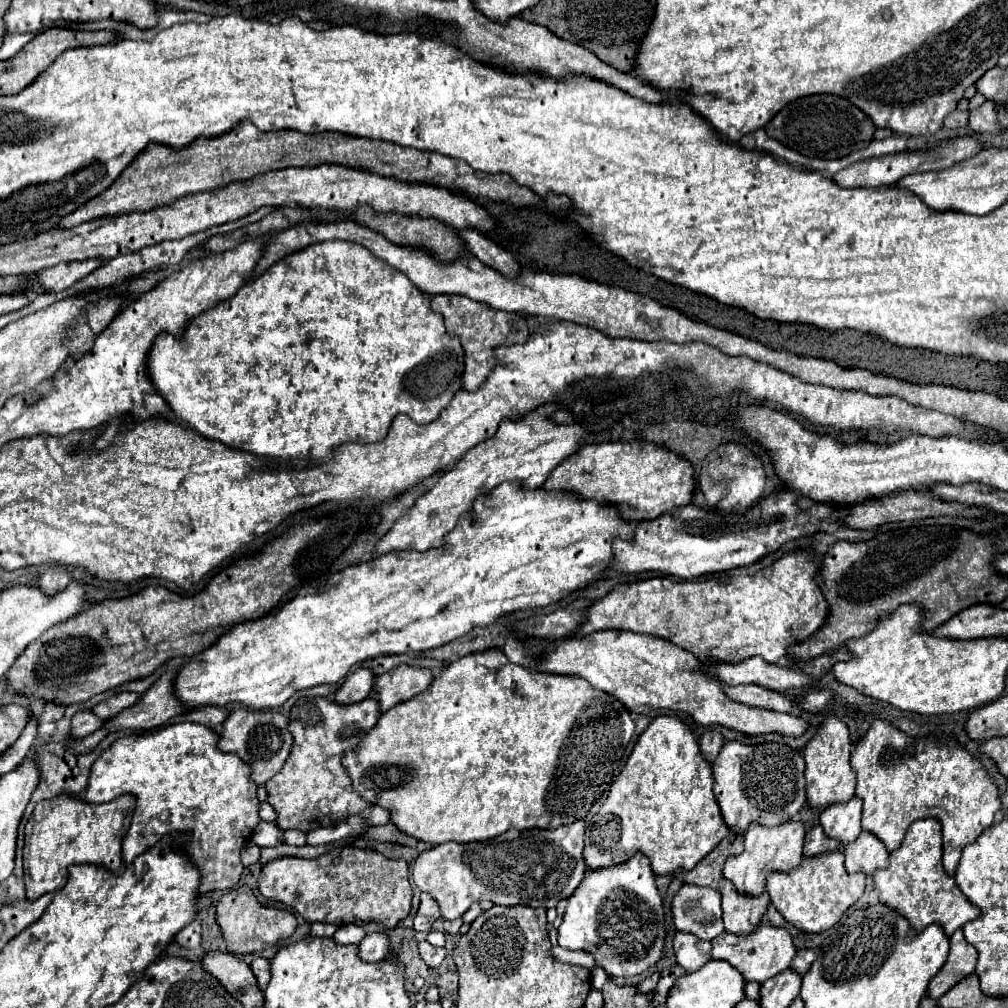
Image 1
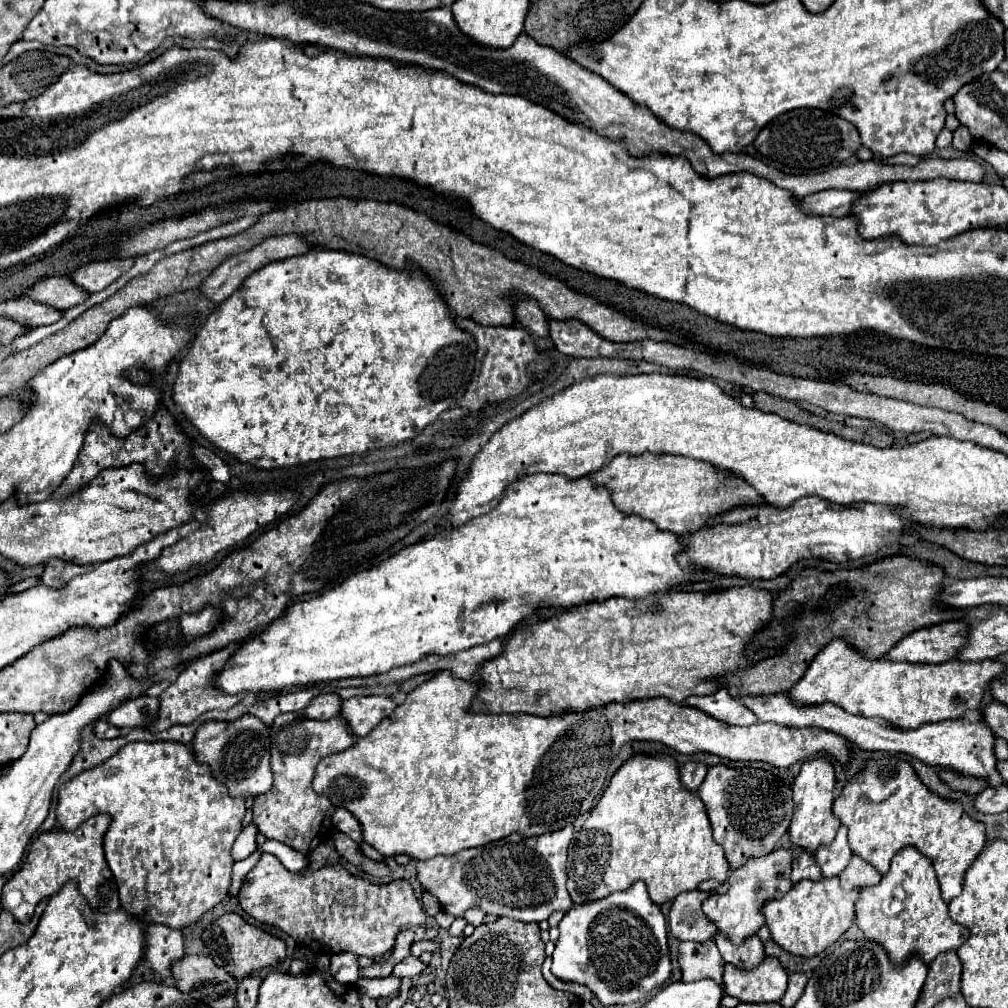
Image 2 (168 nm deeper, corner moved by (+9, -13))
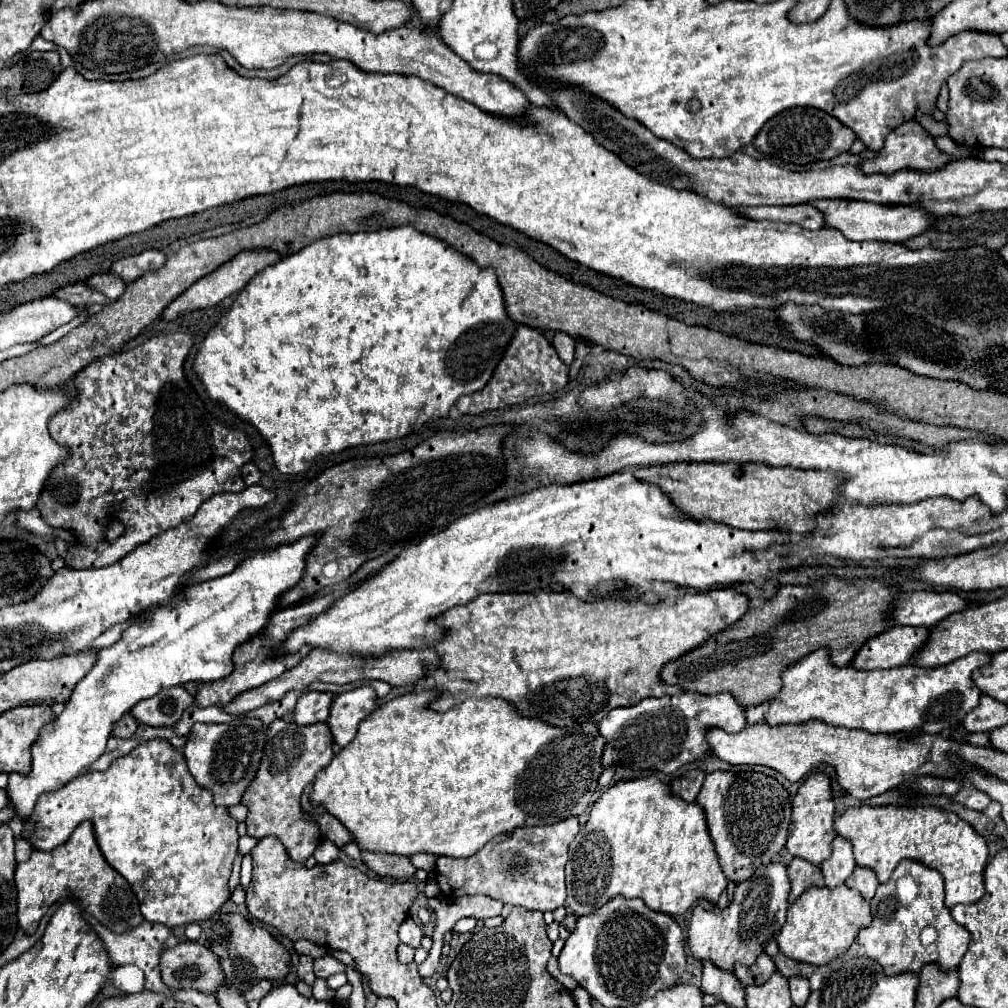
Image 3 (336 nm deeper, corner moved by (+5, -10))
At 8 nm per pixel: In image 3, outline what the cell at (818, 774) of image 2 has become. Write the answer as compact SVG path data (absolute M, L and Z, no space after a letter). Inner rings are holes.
M813 773L805 779L797 795L793 797L793 817L789 823L789 835L785 845L787 851L793 857L801 857L809 861L811 865L821 865L831 855L831 841L835 837L833 819L835 819L835 805L831 797L829 777L823 773Z

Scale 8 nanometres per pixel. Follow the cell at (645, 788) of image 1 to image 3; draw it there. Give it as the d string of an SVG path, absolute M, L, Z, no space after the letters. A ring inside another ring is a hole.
M655 777L621 781L609 787L593 805L589 821L581 827L569 847L567 873L567 907L575 917L597 911L613 897L643 899L649 909L667 913L671 917L685 915L695 901L705 899L717 905L719 895L727 887L727 879L717 861L713 841L705 827L703 809L697 803L685 803L669 791L669 785L659 783Z

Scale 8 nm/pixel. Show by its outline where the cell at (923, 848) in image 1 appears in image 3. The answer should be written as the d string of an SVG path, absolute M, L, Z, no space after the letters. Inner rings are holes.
M901 861L899 867L893 871L889 883L879 885L875 897L869 901L873 923L867 929L859 931L859 945L865 949L865 955L873 961L877 961L883 967L883 975L895 975L895 973L919 973L923 965L935 963L941 971L949 973L959 967L967 947L969 947L969 931L955 923L949 909L943 903L943 877L939 871L921 865L919 861Z

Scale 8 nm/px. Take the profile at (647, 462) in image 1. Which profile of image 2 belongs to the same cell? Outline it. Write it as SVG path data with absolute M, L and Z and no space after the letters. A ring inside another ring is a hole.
M619 454L597 472L591 472L589 478L597 486L609 490L613 504L621 512L647 518L655 522L659 530L673 534L699 530L707 526L713 516L727 512L739 504L765 502L763 496L757 494L757 490L749 486L743 478L733 474L727 476L709 462L671 454Z

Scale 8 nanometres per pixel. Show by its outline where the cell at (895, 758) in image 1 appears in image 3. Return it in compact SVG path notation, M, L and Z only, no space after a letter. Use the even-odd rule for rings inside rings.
M851 807L835 819L839 837L849 839L853 845L855 863L869 867L877 873L879 883L887 883L895 867L903 859L919 861L937 869L945 879L945 905L951 909L957 903L975 903L985 895L983 871L987 865L989 849L985 839L955 813L939 811L933 807Z

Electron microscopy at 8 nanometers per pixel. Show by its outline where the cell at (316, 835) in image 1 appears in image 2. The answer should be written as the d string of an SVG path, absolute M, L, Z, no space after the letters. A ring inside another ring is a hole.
M267 840L265 844L258 845L257 850L265 850L265 852L273 852L291 872L299 872L303 870L307 864L309 864L309 858L307 854L299 852L299 850L293 850L285 844L279 844L275 840Z

